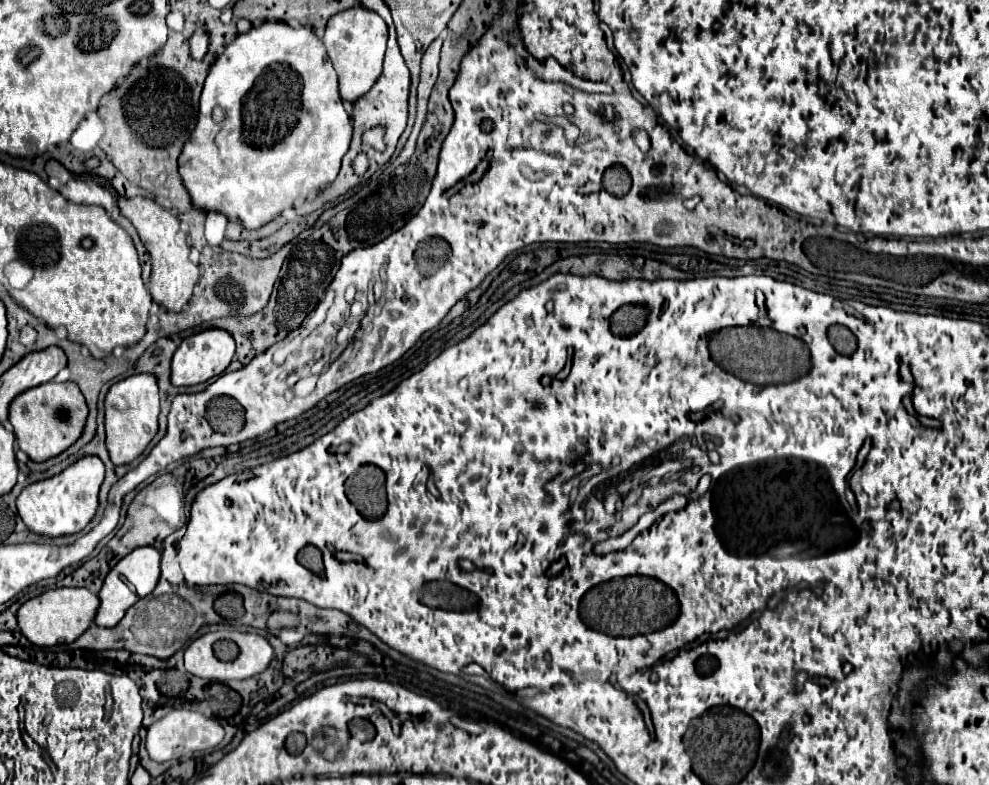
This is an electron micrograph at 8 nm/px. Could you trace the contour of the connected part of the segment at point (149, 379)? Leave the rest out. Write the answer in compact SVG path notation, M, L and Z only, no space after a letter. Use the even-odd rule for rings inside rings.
M130 375L116 381L104 399L106 409L106 447L114 465L124 465L134 461L158 431L160 395L154 375Z

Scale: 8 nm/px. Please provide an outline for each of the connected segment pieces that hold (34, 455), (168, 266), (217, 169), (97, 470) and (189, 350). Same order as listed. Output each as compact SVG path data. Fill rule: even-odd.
M48 381L46 385L28 389L20 393L10 407L10 423L14 425L16 443L32 461L46 461L68 449L80 437L86 417L88 417L86 401L76 383L70 381L66 383Z
M148 197L118 199L118 207L122 215L132 221L152 257L152 275L148 287L152 299L168 311L180 311L192 297L192 289L198 283L200 269L196 263L190 261L190 247L186 243L186 233L180 229L178 217L170 209L160 207L154 199Z
M262 23L258 27L252 27L248 33L238 35L224 49L224 53L216 59L216 63L210 67L210 73L208 73L204 89L202 89L202 97L200 97L198 123L196 123L196 129L194 129L192 137L184 145L184 151L178 159L178 165L180 165L180 175L182 175L182 181L184 181L184 187L192 195L192 203L198 209L224 213L230 221L238 221L246 229L258 229L258 227L266 225L268 221L272 221L274 217L278 217L284 209L290 209L296 199L306 197L310 191L322 189L322 185L332 183L336 179L338 171L340 171L342 155L350 147L350 139L352 139L352 121L350 121L350 115L346 113L346 109L342 107L342 99L340 99L340 93L338 93L338 77L336 77L334 67L328 65L328 53L324 51L322 39L318 39L310 27L290 27L286 23ZM216 105L224 109L226 117L224 117L222 123L212 121L212 109Z
M96 455L80 457L62 473L30 483L22 489L16 505L26 527L38 535L60 537L82 531L98 509L98 489L104 481L104 463Z
M204 329L200 333L194 333L180 343L180 347L172 357L172 383L176 387L186 387L208 381L210 377L220 375L230 365L232 355L234 355L234 339L232 335L228 335L228 331Z

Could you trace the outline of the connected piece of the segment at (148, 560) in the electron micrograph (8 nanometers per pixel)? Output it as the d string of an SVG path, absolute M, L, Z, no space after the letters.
M138 547L132 553L128 553L124 559L120 559L112 571L106 575L106 581L98 593L100 597L100 607L96 611L94 625L100 627L114 627L124 613L142 597L154 591L156 583L160 577L160 551L154 547Z

